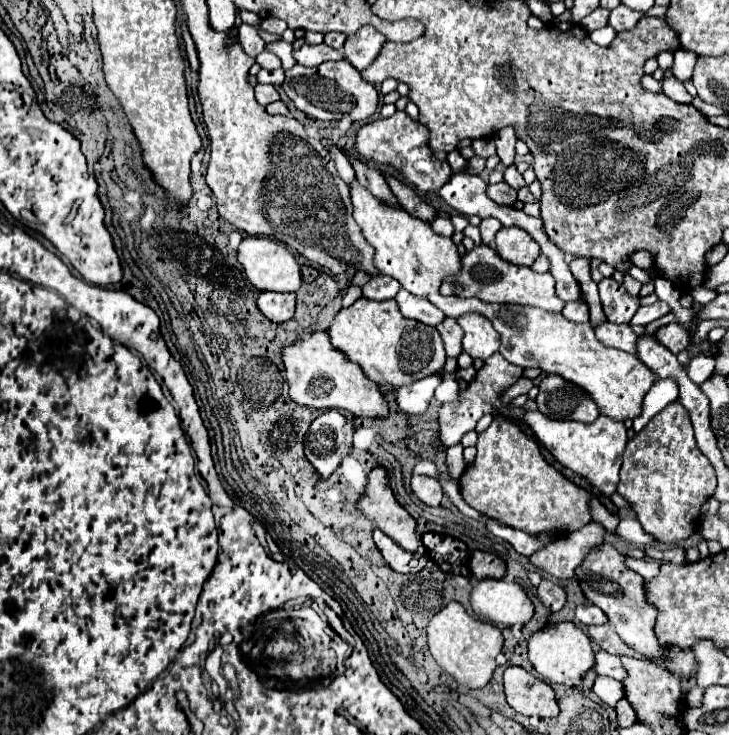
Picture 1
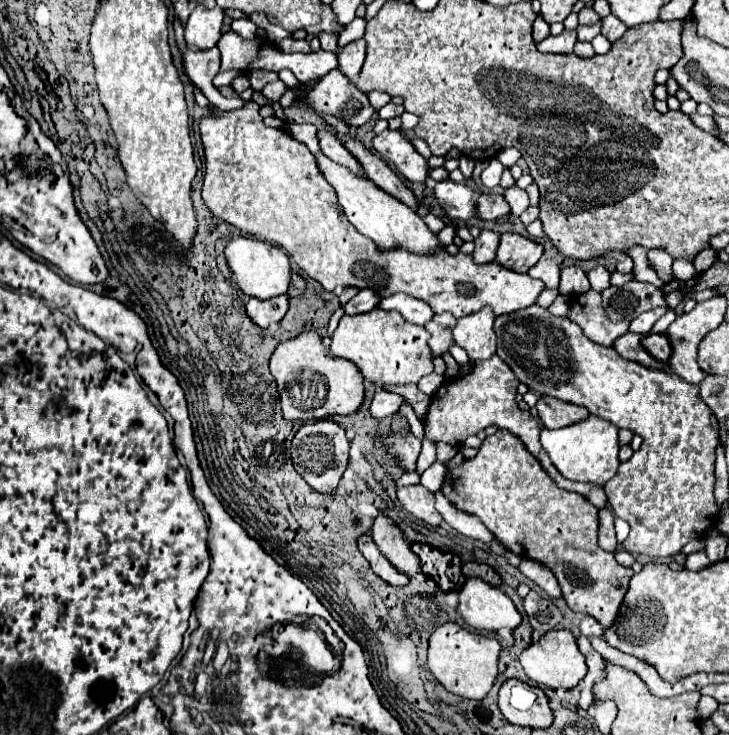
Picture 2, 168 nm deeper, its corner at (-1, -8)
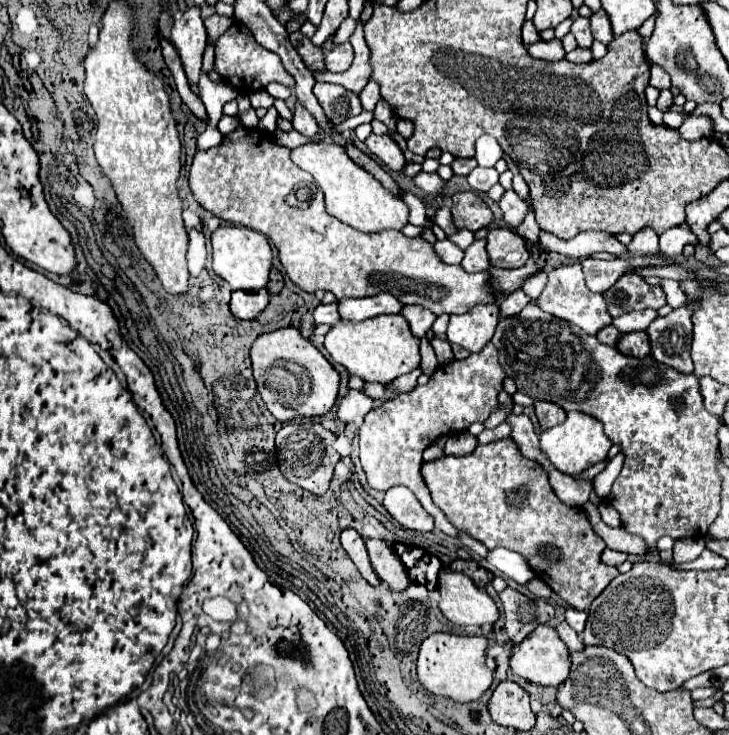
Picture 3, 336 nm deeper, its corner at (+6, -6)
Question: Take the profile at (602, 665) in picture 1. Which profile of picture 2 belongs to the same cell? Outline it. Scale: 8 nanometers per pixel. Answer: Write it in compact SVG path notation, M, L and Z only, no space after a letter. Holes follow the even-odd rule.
M578 636L578 638L576 638L576 644L578 644L578 650L584 654L586 666L588 666L588 672L586 672L584 680L580 682L580 686L582 686L582 696L580 696L578 702L580 708L587 710L588 706L592 704L592 686L594 686L594 682L598 682L598 680L602 680L602 678L606 676L606 672L604 672L606 662L604 662L604 658L590 646L590 640L588 640L586 636Z

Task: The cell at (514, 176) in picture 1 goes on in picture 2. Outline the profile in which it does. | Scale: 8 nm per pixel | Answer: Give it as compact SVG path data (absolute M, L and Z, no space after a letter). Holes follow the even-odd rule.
M518 186L508 188L508 190L504 192L504 200L510 204L510 212L512 212L514 216L520 216L520 214L530 206L528 194L526 194L524 190L520 190Z

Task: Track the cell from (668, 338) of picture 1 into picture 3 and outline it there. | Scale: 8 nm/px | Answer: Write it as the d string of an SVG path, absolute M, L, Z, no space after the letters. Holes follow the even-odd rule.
M631 332L629 336L621 336L617 348L623 352L623 354L631 354L635 358L645 358L651 354L651 344L649 344L649 338L645 332Z

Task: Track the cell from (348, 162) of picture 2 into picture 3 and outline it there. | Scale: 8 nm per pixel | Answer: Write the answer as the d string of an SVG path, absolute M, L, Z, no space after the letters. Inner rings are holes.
M297 102L297 110L293 114L293 128L307 138L315 138L319 134L317 122L313 120L313 116L309 112L305 112L305 108L301 108L299 102Z

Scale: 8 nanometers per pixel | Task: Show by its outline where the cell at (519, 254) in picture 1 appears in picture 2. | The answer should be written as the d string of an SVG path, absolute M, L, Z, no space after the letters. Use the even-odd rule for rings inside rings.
M512 232L500 236L496 260L504 268L514 272L528 272L540 260L540 256L542 256L542 244Z

